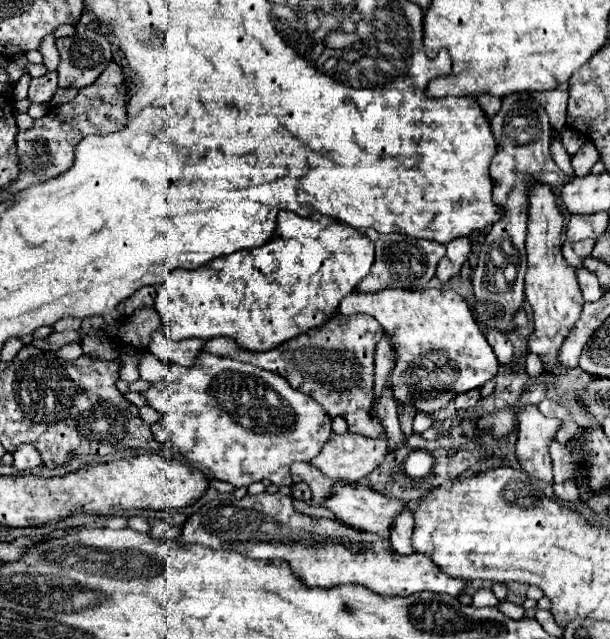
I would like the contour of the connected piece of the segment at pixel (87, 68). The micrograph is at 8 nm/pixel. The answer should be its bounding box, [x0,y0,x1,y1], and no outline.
[56,28,112,88]

